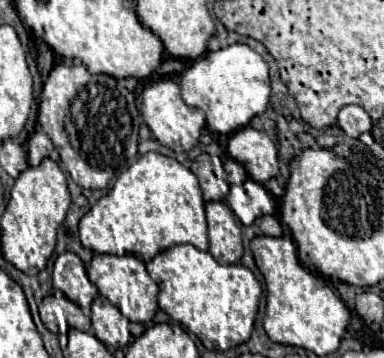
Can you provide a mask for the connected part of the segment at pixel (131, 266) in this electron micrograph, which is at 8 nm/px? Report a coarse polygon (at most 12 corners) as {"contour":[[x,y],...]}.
{"contour":[[97,255],[87,275],[123,317],[143,325],[159,287],[133,255]]}

